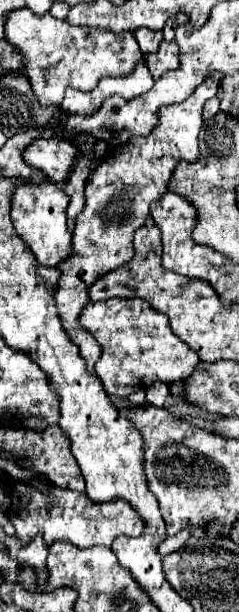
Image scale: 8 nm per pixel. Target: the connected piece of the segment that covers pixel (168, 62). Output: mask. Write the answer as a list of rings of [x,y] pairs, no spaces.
[[[175,40],[161,42],[159,50],[155,54],[145,56],[145,64],[149,66],[149,72],[153,78],[161,78],[161,74],[169,70],[177,70],[179,66],[179,46]]]

